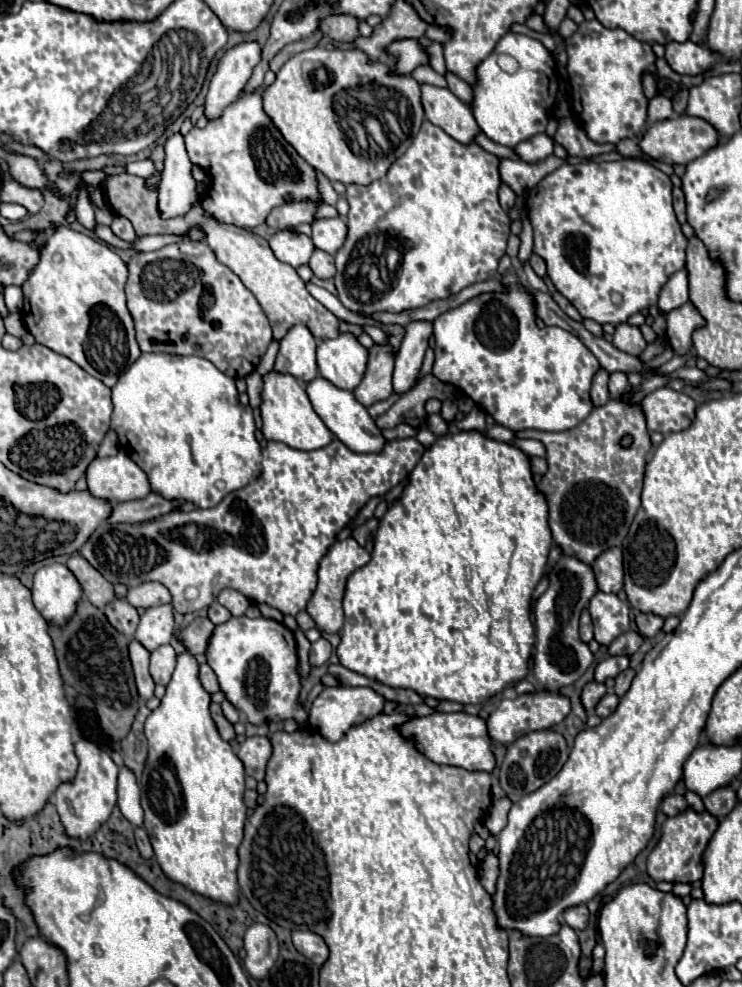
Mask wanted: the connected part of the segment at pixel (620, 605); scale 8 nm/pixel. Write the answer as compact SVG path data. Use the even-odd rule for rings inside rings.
M596 592L590 600L590 612L594 620L594 638L604 646L630 630L630 608L616 594Z

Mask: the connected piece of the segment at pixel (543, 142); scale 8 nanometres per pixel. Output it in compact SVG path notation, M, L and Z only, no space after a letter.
M536 134L536 136L516 144L514 154L528 164L536 164L552 154L552 146L554 146L552 138L548 138L546 134Z

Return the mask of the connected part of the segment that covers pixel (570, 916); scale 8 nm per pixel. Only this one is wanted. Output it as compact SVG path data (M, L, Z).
M580 904L580 906L574 906L574 908L568 908L566 912L564 912L564 922L568 924L568 926L572 926L574 930L584 930L586 928L586 924L588 924L588 908L586 908L586 904Z

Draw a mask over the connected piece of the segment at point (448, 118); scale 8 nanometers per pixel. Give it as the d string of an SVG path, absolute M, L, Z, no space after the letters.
M422 84L422 106L426 118L460 144L474 142L480 132L472 108L460 102L448 88Z

